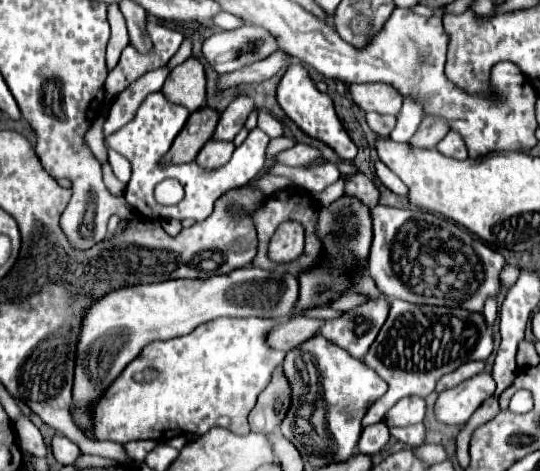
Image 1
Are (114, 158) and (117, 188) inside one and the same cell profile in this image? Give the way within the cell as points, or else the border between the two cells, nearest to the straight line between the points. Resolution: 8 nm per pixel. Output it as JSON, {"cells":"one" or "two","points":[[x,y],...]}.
{"cells":"two","points":[[107,161],[110,163],[110,166],[112,167],[112,170],[114,171],[116,178],[118,178],[118,180],[121,180],[123,183],[127,183]]}

